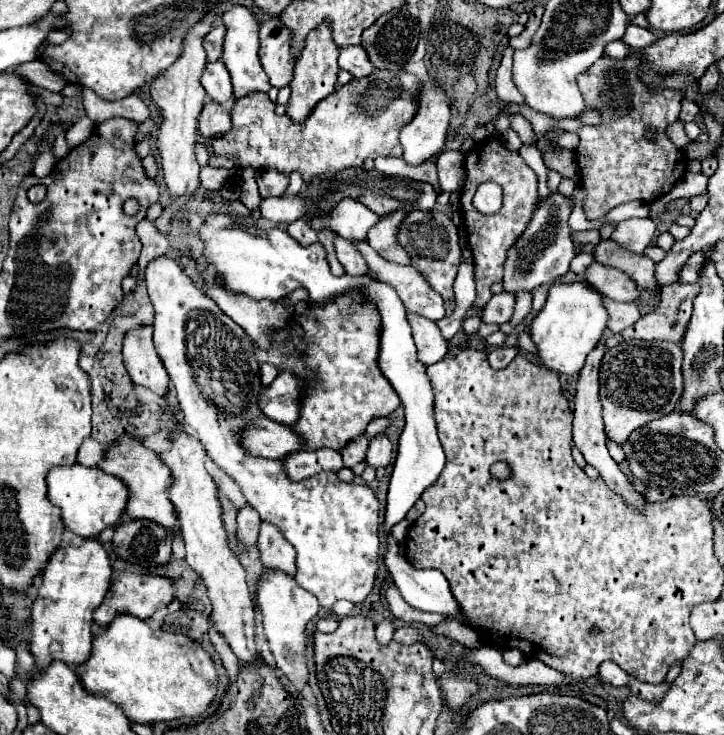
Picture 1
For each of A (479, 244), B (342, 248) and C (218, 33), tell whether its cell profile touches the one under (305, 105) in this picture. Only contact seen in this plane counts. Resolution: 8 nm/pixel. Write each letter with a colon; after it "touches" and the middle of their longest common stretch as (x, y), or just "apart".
A: apart
B: apart
C: apart

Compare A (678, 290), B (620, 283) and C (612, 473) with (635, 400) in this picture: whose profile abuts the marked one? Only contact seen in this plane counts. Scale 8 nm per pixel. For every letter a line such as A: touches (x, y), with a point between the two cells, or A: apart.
A: touches (652, 339)
B: apart
C: touches (599, 398)

